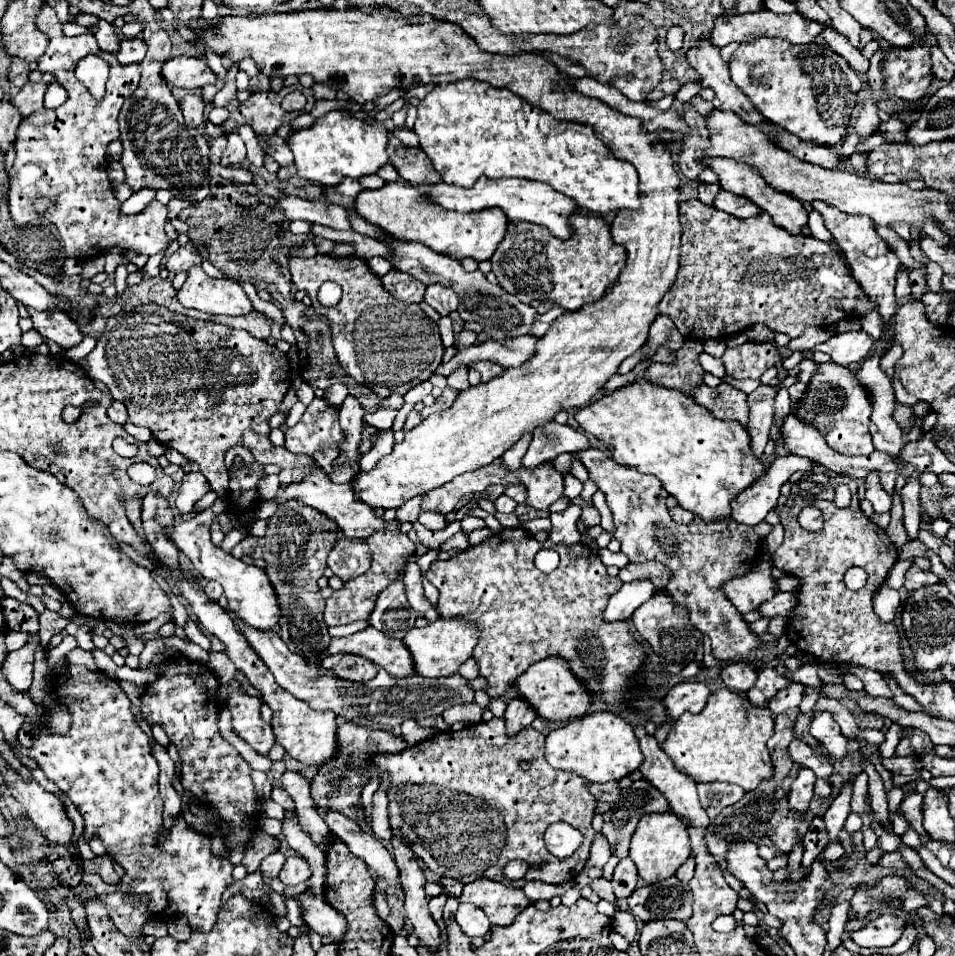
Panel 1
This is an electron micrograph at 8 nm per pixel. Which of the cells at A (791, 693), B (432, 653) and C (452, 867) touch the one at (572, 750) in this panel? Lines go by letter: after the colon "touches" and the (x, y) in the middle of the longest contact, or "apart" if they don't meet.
A: apart
B: apart
C: touches (559, 768)

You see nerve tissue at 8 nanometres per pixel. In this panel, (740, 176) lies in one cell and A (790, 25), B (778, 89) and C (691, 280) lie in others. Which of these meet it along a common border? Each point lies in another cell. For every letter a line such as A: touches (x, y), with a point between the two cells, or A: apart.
A: apart
B: apart
C: touches (776, 224)

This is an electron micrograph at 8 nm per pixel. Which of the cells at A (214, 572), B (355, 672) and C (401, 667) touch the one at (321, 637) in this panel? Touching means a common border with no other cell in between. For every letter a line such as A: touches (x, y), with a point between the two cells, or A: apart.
A: touches (276, 597)
B: apart
C: touches (323, 650)

